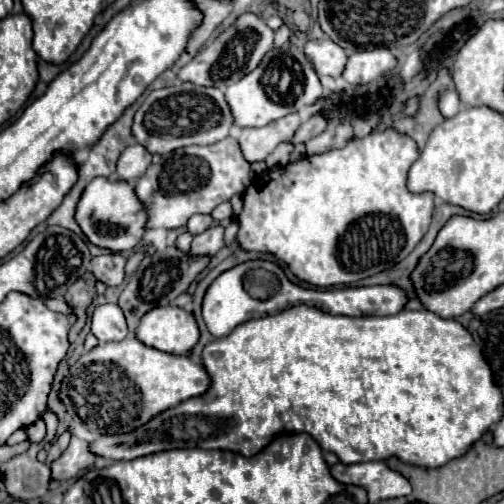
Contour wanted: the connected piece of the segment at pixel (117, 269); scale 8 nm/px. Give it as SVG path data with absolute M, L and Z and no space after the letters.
M103 254L91 260L91 268L97 280L105 282L107 286L119 286L125 276L125 262L127 260L121 254Z

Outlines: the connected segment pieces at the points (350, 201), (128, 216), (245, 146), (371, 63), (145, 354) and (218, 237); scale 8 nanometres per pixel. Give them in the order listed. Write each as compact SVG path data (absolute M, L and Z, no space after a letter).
M387 128L383 132L373 130L363 138L351 138L343 148L303 156L287 166L271 168L243 192L237 240L243 250L275 254L299 280L319 288L353 284L389 270L417 246L431 222L433 194L413 194L407 190L407 172L417 158L415 140Z
M103 176L93 178L77 204L75 218L77 218L77 224L81 226L83 234L95 246L107 248L111 252L137 248L147 230L145 228L147 210L143 210L143 202L139 202L135 188L129 182L123 182L117 178L103 178Z
M297 112L287 114L261 128L241 128L237 134L237 142L241 146L243 156L249 162L259 162L259 160L265 160L277 148L277 144L291 140L299 124L301 124L301 118Z
M387 48L363 50L349 56L343 78L351 84L365 84L381 74L391 72L395 66L397 66L397 58L391 50Z
M129 336L121 342L97 344L79 356L69 374L61 380L61 402L75 420L81 420L93 434L131 432L155 414L179 402L201 396L209 388L209 376L201 364L191 364L187 356L167 354L149 348Z
M211 226L209 230L205 230L203 234L193 236L191 242L191 250L187 252L187 256L213 256L221 246L223 246L223 226Z

